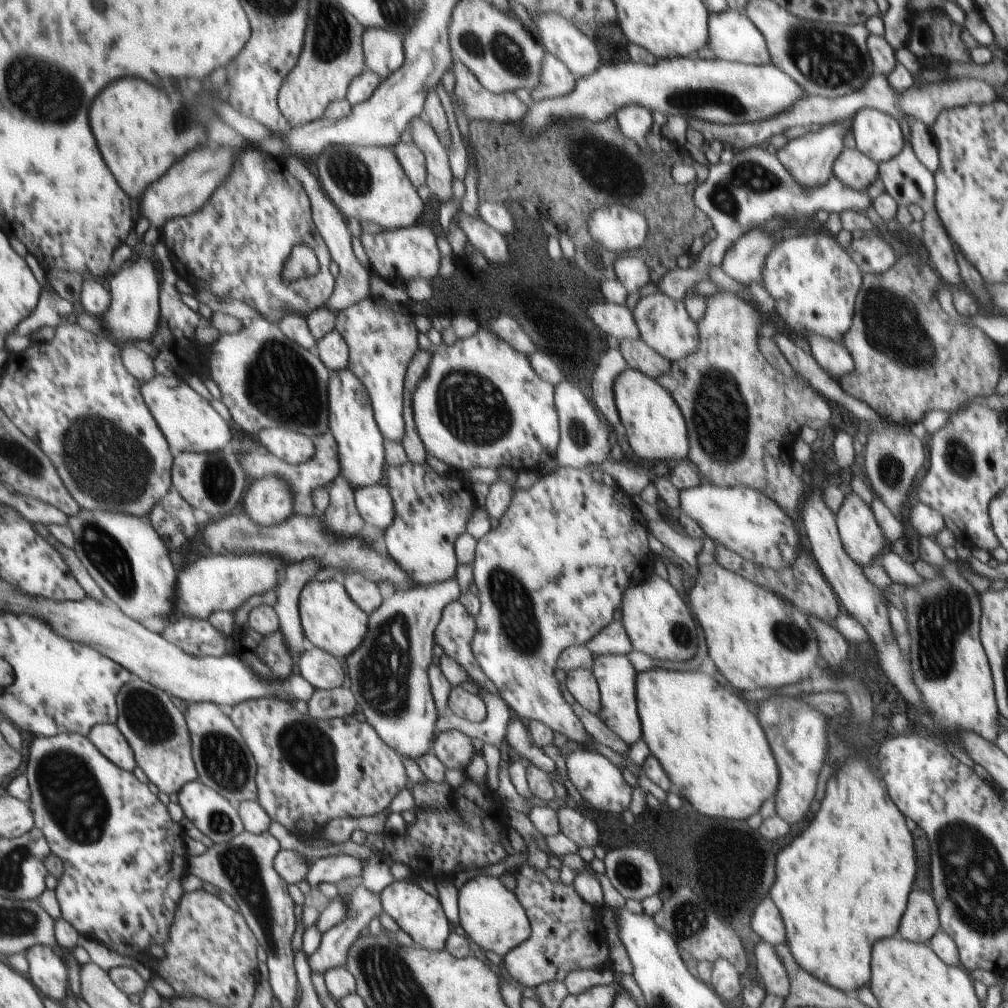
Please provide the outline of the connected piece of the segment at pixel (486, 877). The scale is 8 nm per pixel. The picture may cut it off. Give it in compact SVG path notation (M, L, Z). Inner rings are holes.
M481 874L463 884L458 893L459 917L466 934L480 948L492 950L504 958L521 945L532 933L528 914L516 895L516 890L506 886L506 878L496 878L494 874Z

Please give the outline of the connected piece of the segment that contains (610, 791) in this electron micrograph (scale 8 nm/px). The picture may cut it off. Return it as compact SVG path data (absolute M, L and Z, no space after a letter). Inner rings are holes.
M590 748L571 751L566 756L566 772L570 782L574 784L580 796L590 807L602 810L602 812L612 812L612 814L620 814L628 808L630 798L632 798L630 786L624 782L620 770L604 756L590 752Z

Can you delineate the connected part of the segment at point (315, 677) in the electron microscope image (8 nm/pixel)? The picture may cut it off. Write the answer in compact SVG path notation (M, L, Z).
M310 646L298 664L302 676L318 689L337 689L346 684L346 668L342 660L323 648Z

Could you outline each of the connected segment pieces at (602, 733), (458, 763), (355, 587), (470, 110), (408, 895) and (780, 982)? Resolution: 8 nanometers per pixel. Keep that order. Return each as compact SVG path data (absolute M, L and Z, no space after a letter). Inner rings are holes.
M564 694L564 698L571 702L572 710L578 717L578 720L582 722L586 732L597 740L600 744L612 748L612 750L619 752L623 755L627 755L628 749L630 748L624 741L621 741L616 734L610 732L609 728L600 720L600 717L596 714L592 714L587 711L583 706L580 706L579 702L572 700L572 694Z
M446 731L438 733L432 751L446 769L461 770L473 756L474 747L472 739L462 731Z
M350 572L342 576L354 602L366 613L377 611L383 603L376 583L364 578L361 574Z
M458 60L454 62L452 70L456 81L454 94L469 121L490 120L506 126L524 116L528 106L524 106L524 102L513 92L491 93Z
M402 879L394 881L386 886L379 894L381 905L384 912L391 916L402 928L406 934L410 935L415 946L424 947L426 950L443 951L446 938L450 936L450 924L444 916L442 904L436 900L436 897L430 896L428 892L424 892L420 886L406 882Z
M760 940L755 946L754 956L760 984L763 985L766 993L786 997L790 992L791 980L776 947Z

